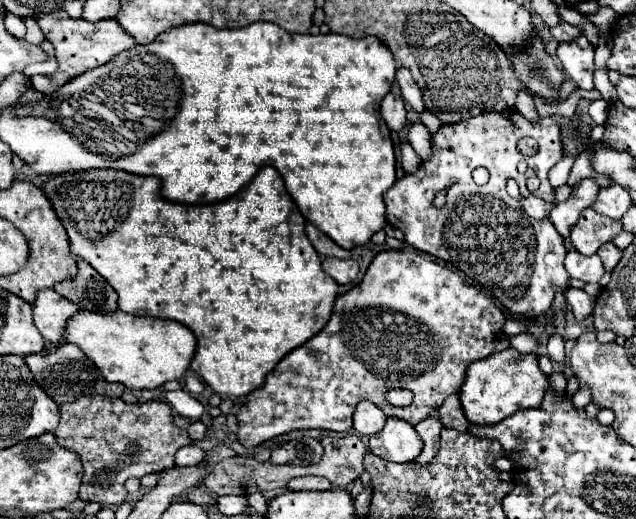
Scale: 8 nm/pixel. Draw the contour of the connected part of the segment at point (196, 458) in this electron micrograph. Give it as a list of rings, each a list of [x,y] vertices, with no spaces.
[[[186,445],[176,453],[176,465],[178,467],[198,465],[202,459],[204,459],[204,451],[198,445]]]

